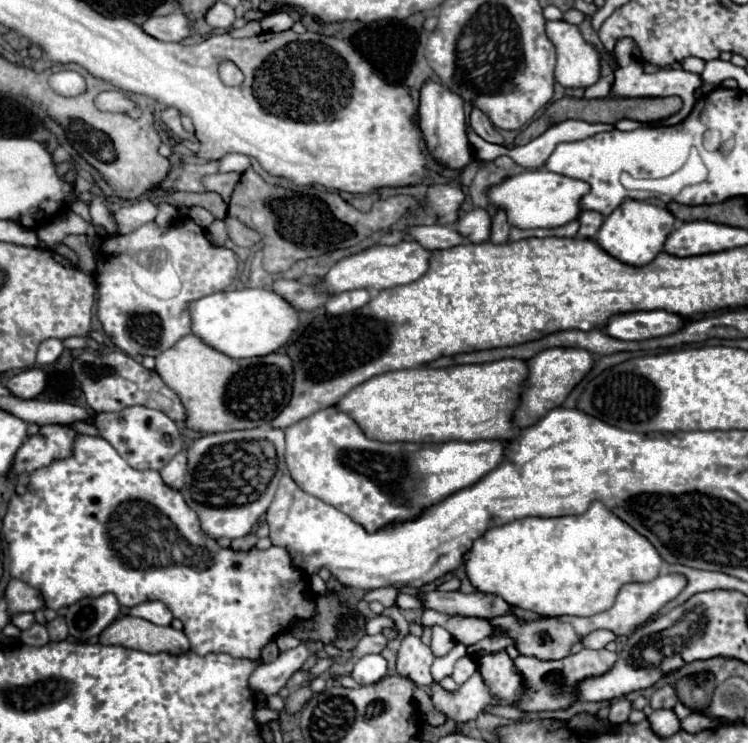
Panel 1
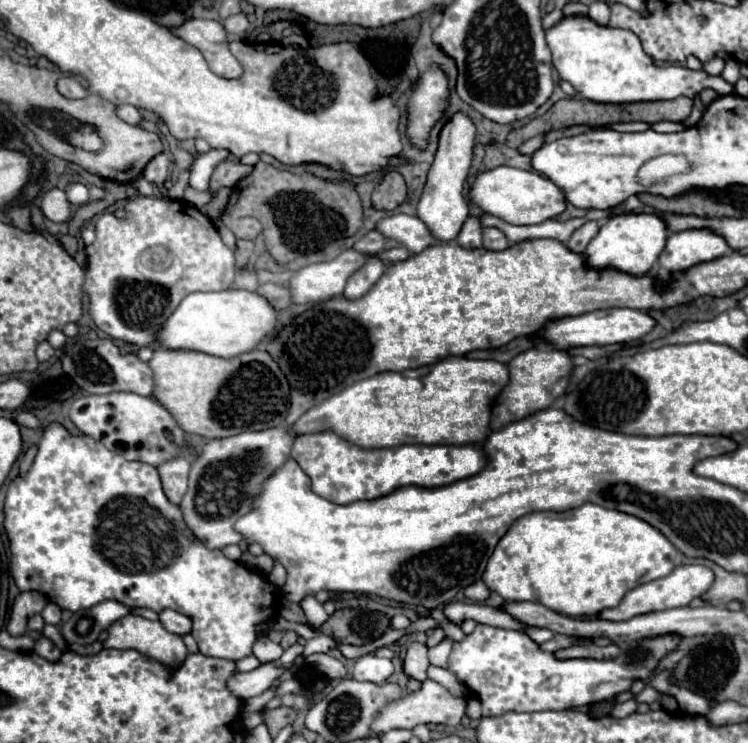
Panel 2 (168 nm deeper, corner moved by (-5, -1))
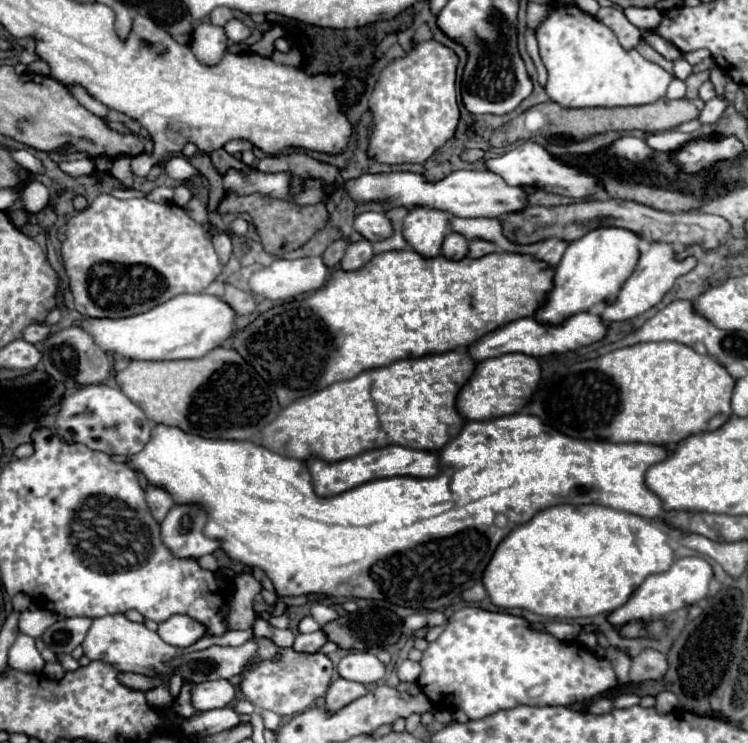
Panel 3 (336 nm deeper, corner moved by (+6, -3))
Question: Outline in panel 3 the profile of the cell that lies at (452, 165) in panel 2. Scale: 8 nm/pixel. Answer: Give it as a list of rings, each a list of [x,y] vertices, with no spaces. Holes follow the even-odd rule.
[[[413,208],[403,220],[403,238],[423,258],[441,254],[443,238],[449,232],[449,214],[431,208]]]

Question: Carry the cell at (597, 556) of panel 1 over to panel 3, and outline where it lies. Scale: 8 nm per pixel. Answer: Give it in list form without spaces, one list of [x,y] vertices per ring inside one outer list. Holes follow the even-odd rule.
[[[553,506],[509,532],[483,572],[491,602],[555,620],[609,614],[623,606],[651,574],[669,570],[673,550],[667,532],[637,514],[605,506]]]

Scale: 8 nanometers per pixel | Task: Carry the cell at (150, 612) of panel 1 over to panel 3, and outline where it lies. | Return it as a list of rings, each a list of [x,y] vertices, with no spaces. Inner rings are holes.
[[[171,616],[159,624],[157,634],[171,646],[187,648],[207,634],[207,626],[191,616]]]

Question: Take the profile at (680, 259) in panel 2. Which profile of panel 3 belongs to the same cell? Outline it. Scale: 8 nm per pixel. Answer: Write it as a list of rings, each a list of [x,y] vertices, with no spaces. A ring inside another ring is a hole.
[[[659,242],[646,243],[644,248],[639,248],[639,253],[639,262],[637,262],[633,274],[625,280],[625,284],[617,292],[615,300],[605,302],[603,308],[599,310],[599,318],[603,322],[623,322],[623,320],[631,320],[631,318],[643,314],[645,310],[655,306],[673,288],[673,284],[679,276],[687,274],[697,264],[697,260],[685,260],[685,264],[677,264],[677,260],[673,260],[673,248]]]

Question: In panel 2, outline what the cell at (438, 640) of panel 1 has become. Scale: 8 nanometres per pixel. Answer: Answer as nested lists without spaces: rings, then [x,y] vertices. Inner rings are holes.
[[[446,636],[438,646],[434,646],[434,648],[428,650],[430,664],[432,666],[440,666],[440,668],[448,668],[448,656],[450,656],[452,648],[454,648],[454,640]]]

